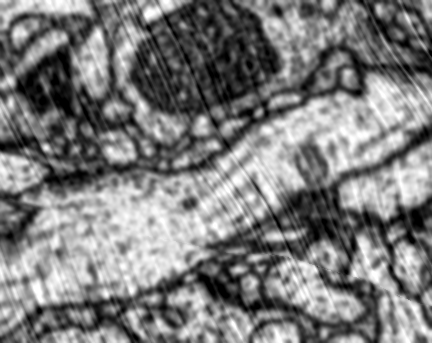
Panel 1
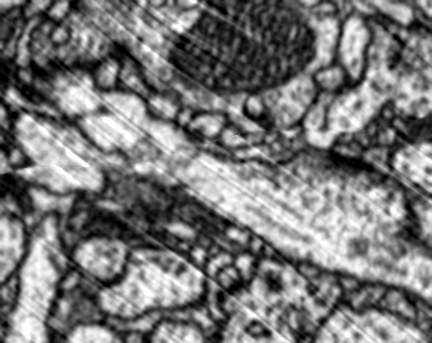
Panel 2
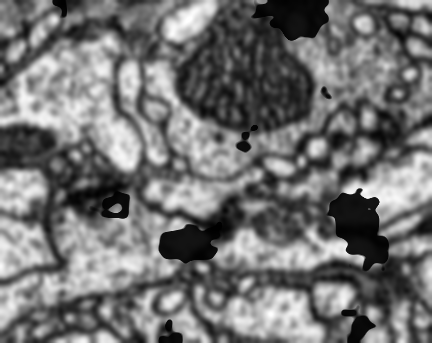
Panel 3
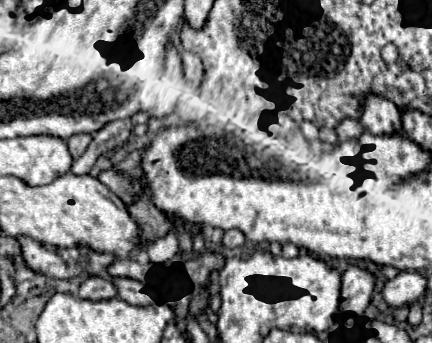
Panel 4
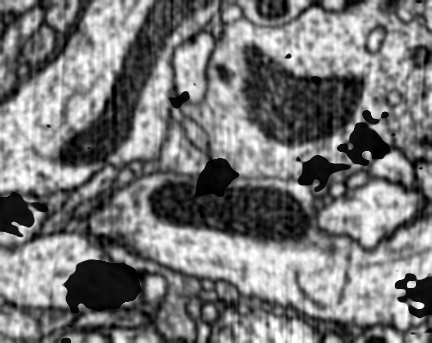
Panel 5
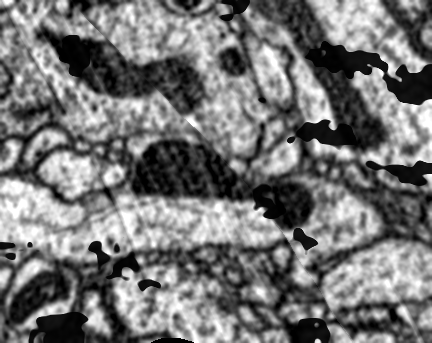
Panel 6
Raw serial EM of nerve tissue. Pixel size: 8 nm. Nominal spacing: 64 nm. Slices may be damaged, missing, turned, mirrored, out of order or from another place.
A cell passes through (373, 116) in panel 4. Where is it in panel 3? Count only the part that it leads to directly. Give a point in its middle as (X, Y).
(344, 122)

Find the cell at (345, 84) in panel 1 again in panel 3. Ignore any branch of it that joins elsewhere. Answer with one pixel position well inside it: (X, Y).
(368, 118)

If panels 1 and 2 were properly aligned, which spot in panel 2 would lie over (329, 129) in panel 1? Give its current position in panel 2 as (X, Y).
(131, 122)

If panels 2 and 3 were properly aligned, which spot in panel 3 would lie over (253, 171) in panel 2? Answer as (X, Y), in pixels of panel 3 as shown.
(195, 202)

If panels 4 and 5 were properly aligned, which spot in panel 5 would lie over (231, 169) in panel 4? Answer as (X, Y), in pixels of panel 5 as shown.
(216, 221)

